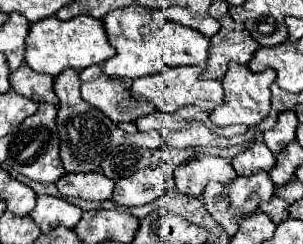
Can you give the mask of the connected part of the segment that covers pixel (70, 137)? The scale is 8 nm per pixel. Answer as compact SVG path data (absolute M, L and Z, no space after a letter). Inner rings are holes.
M66 68L64 72L60 72L54 78L54 92L60 98L56 126L58 126L58 134L60 134L60 158L62 158L66 172L98 170L106 152L110 152L112 148L116 148L120 144L134 144L140 148L158 148L162 144L162 136L156 130L126 134L112 120L108 120L102 112L98 112L94 106L84 102L80 96L78 72L74 72L72 68Z

